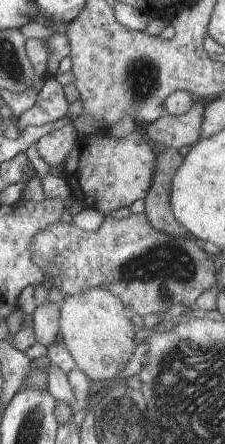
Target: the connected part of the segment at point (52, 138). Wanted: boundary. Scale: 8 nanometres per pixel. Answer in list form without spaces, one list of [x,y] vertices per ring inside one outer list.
[[[72,124],[52,130],[37,141],[40,157],[51,167],[64,163],[73,145],[78,139],[76,128]]]

